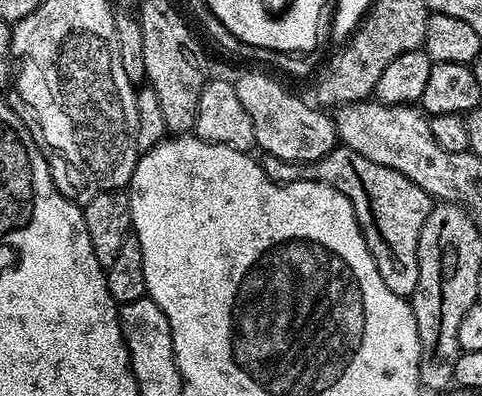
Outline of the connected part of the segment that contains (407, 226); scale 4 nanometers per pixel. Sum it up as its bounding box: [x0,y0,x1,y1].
[354,156,429,298]

